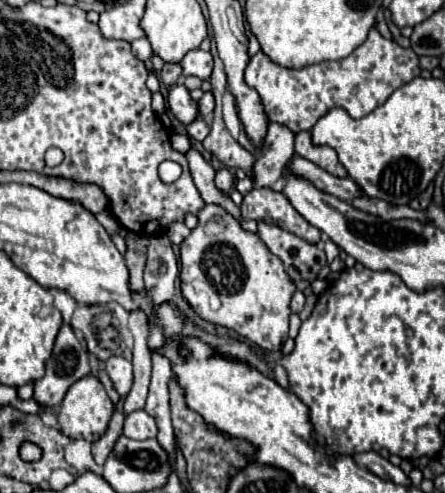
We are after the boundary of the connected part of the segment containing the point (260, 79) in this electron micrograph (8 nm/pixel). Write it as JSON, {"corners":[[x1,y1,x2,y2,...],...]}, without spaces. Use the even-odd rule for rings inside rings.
{"corners":[[374,27,366,41,346,59,322,61,304,69,280,67,260,51,250,59,244,81,258,91,268,121,276,121,292,133,300,133,310,131,332,105,344,107,352,119,360,119,380,107,400,85,410,83,418,75,418,55,412,49,400,47,392,39,384,39]]}

